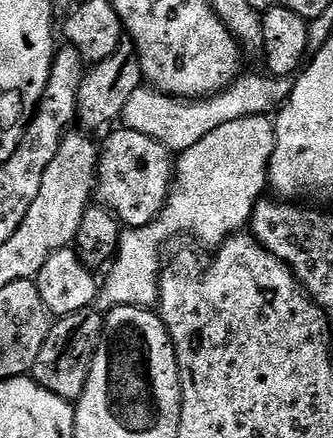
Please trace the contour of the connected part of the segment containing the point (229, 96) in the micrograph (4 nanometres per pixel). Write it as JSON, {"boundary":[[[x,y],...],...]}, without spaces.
{"boundary":[[[239,76],[233,85],[229,85],[220,93],[215,93],[213,97],[201,99],[169,97],[153,87],[140,88],[124,106],[121,124],[132,131],[140,131],[140,135],[148,135],[148,139],[156,139],[156,143],[170,150],[171,154],[177,155],[188,147],[196,147],[196,143],[200,143],[204,135],[216,131],[216,127],[224,127],[224,123],[273,114],[289,101],[294,86],[294,81],[290,77],[246,76]]]}

